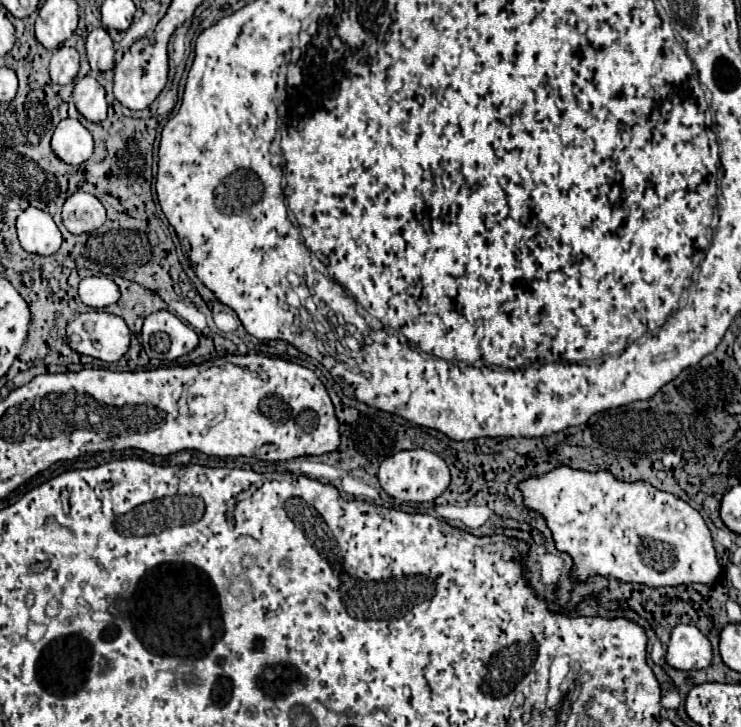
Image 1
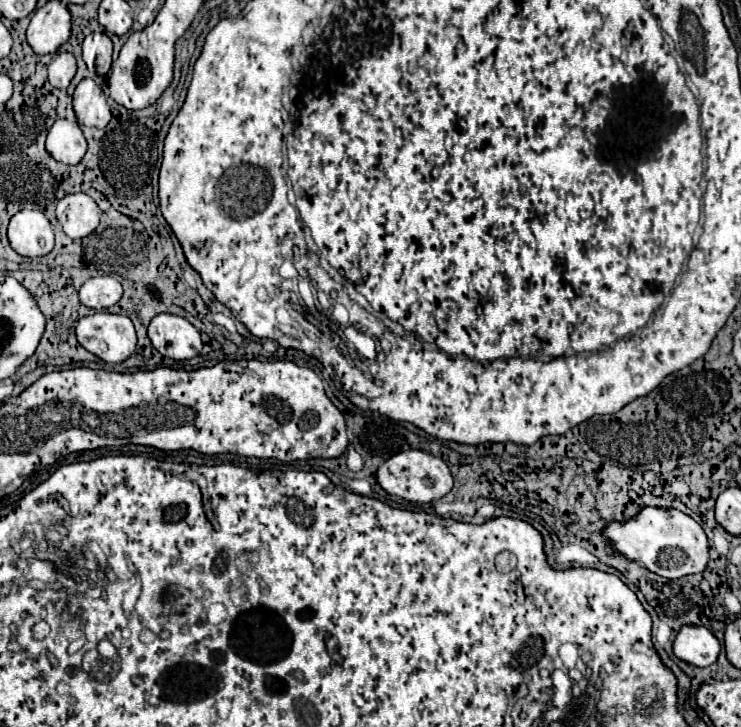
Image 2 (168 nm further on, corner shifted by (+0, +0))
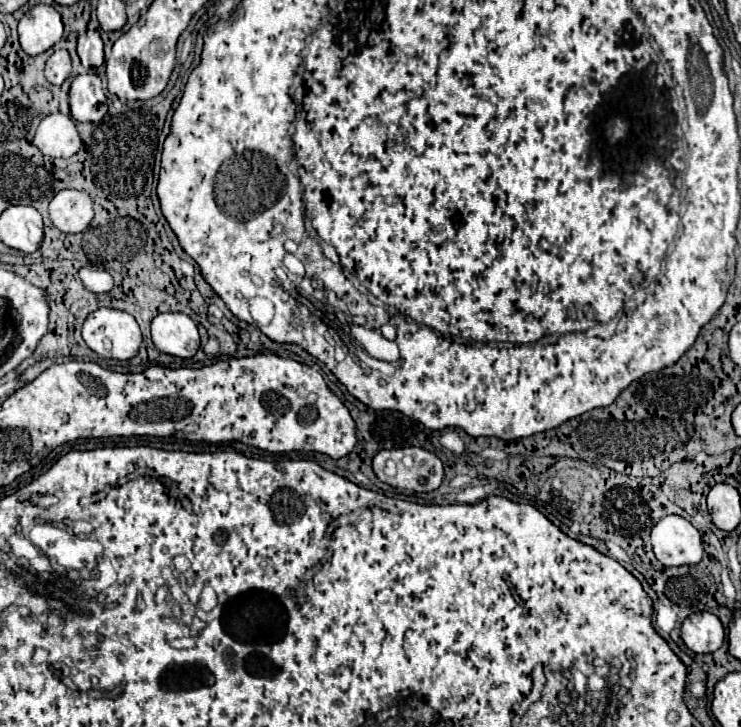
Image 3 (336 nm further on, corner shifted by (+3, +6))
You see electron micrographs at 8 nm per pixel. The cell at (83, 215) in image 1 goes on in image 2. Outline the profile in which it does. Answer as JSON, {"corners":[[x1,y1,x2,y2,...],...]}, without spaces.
{"corners":[[72,193,58,201,56,217,64,233,72,239,90,235,100,223,100,209,96,201,86,193]]}

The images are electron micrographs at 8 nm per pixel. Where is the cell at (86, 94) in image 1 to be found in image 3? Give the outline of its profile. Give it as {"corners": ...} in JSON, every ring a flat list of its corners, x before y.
{"corners":[[95,73,77,75,69,89,69,107,75,121,97,123,107,113,107,97]]}

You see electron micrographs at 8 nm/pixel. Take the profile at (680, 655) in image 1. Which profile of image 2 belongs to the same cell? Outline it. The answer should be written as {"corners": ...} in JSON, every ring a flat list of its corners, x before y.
{"corners":[[684,625,674,639,674,655,694,667,708,667,718,659,720,643,706,629,696,625]]}

